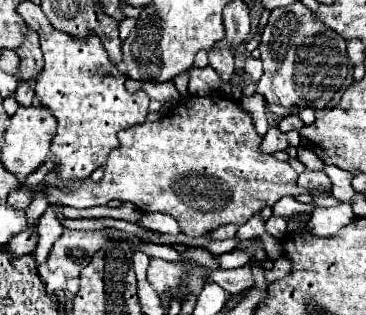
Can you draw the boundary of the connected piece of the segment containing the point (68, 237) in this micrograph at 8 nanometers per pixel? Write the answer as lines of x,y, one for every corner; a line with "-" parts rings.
65,229
63,235
55,241
47,265
51,271
61,269
67,279
79,277
81,269
91,261
91,255
99,251
107,243
107,239
129,239
119,231
105,233
105,231
71,231

